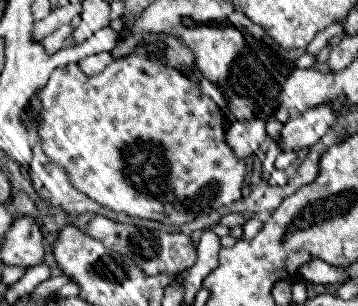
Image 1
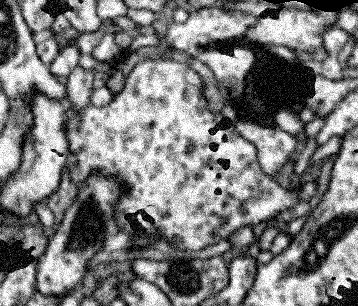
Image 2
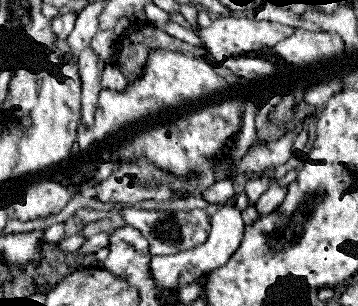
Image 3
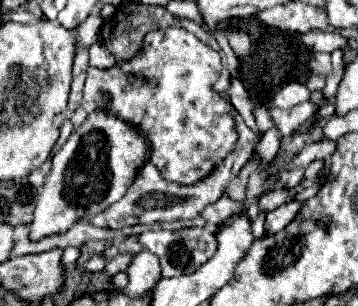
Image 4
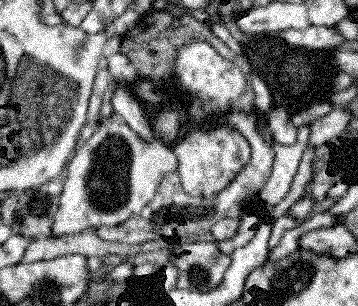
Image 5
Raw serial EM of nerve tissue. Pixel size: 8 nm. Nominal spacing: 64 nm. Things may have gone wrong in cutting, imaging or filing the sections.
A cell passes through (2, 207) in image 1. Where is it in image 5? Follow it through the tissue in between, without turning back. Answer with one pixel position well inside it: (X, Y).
(10, 255)

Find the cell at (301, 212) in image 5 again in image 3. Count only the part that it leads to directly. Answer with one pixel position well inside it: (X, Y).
(254, 190)

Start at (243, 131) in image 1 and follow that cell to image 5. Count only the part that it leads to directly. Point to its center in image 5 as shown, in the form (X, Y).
(325, 128)

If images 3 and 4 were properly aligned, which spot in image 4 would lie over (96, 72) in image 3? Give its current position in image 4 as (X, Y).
(88, 52)

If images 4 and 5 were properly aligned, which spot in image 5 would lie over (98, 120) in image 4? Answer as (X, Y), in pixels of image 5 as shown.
(119, 131)

